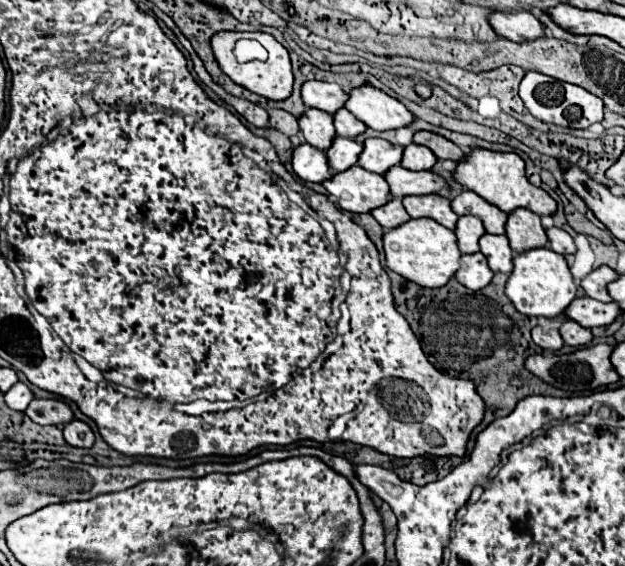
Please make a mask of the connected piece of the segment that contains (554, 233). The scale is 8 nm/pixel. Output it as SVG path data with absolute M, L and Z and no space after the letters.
M551 227L547 229L547 239L549 239L549 249L561 253L561 255L567 255L567 253L575 253L575 243L573 243L573 237L559 229L559 227Z

